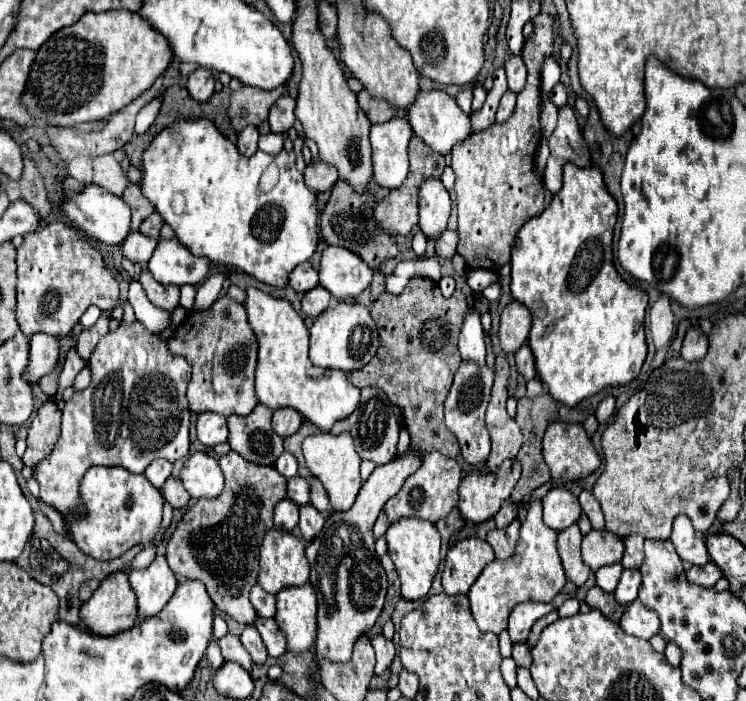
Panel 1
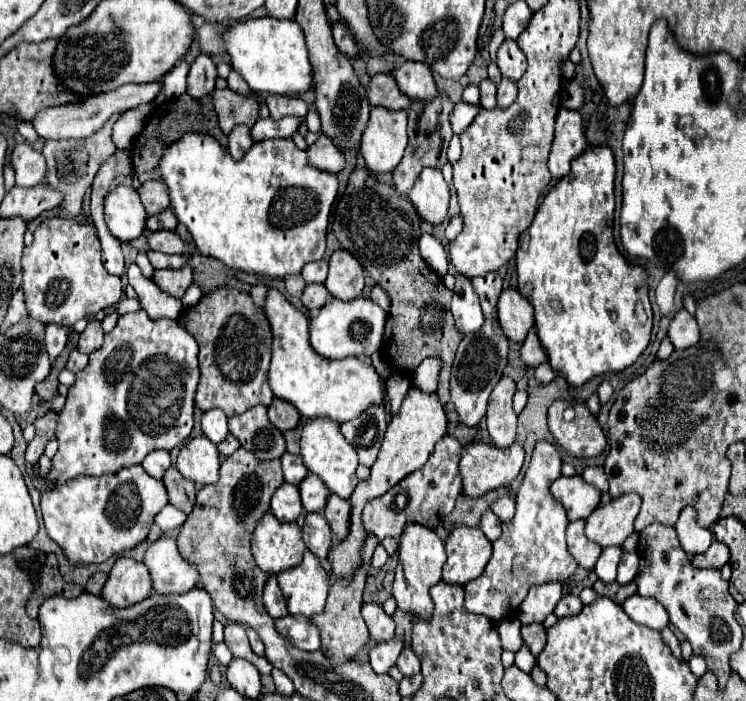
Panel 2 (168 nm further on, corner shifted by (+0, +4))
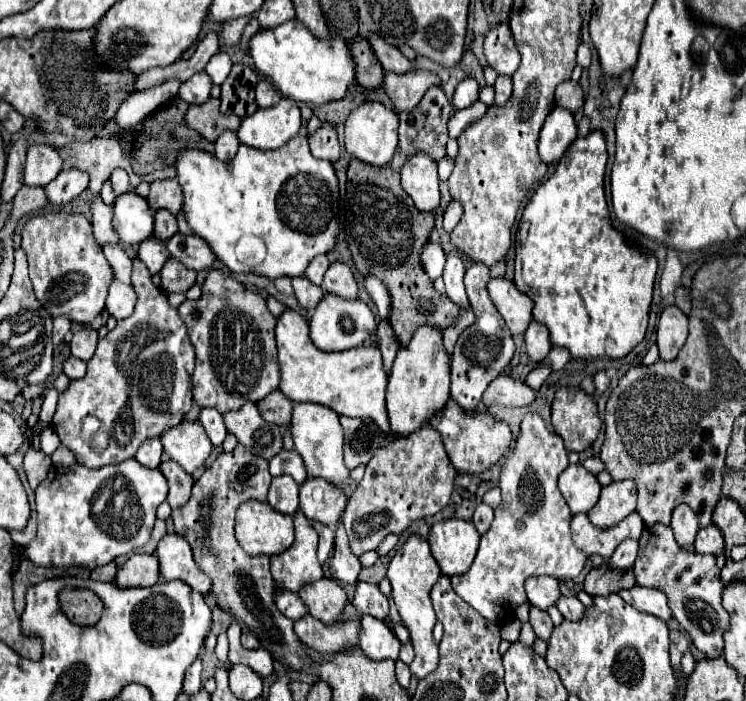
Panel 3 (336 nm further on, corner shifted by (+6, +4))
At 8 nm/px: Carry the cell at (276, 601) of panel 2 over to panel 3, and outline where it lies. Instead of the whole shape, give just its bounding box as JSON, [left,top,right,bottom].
[276,591,308,621]

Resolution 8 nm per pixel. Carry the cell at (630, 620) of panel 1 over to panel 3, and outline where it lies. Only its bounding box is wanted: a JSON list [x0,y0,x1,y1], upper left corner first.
[620,585,672,621]

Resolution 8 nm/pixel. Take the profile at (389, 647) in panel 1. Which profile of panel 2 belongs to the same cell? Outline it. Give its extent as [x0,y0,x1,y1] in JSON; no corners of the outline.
[362,603,394,643]

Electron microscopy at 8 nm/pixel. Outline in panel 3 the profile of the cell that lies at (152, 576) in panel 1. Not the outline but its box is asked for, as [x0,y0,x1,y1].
[154,533,212,595]

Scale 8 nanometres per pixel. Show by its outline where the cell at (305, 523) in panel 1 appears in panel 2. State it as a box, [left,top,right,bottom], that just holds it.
[302,513,334,563]

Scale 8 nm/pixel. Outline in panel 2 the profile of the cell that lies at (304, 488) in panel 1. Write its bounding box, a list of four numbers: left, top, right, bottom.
[298,473,330,511]

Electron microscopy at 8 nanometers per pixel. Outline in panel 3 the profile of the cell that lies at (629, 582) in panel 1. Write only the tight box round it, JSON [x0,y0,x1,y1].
[608,539,638,569]

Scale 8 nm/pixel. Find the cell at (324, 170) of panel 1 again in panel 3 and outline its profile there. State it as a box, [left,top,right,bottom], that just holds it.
[308,121,340,163]

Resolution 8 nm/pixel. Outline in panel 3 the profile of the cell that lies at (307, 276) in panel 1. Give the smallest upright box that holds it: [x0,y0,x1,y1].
[304,255,330,285]

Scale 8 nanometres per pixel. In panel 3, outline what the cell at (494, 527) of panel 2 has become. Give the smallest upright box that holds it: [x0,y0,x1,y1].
[472,503,494,535]

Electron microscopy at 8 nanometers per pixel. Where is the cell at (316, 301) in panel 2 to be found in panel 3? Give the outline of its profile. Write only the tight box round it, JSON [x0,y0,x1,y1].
[292,277,324,311]

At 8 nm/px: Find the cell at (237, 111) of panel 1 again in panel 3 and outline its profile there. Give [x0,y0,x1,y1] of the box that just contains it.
[186,99,240,141]

